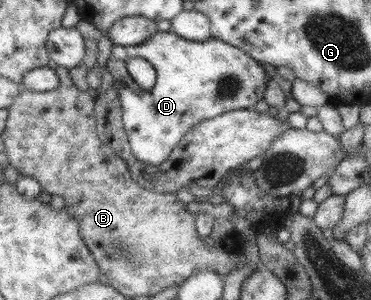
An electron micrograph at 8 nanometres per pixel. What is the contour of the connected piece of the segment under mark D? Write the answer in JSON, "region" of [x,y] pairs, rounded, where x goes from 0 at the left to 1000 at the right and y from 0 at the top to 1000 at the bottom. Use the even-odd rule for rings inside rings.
{"region":[[[461,103],[418,107],[396,137],[375,150],[302,147],[296,183],[286,203],[286,230],[302,260],[323,280],[321,317],[329,367],[329,417],[356,517],[383,543],[429,547],[461,513],[488,457],[536,403],[582,390],[596,377],[633,363],[677,363],[706,330],[712,290],[722,267],[709,223],[655,167],[617,150],[590,130],[563,127],[558,137],[509,137]],[[356,190],[377,190],[399,203],[418,233],[420,280],[402,300],[377,297],[348,250],[337,203]]]}

